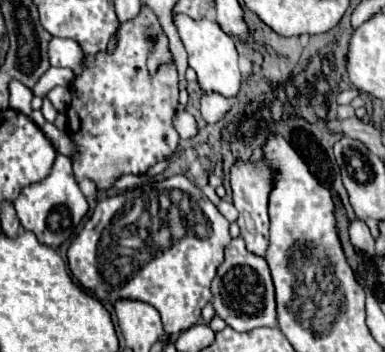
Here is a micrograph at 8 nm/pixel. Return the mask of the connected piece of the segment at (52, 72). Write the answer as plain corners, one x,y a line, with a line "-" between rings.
50,67
42,79
32,87
32,93
38,97
44,97
52,87
68,86
73,81
75,75
71,69
62,67

